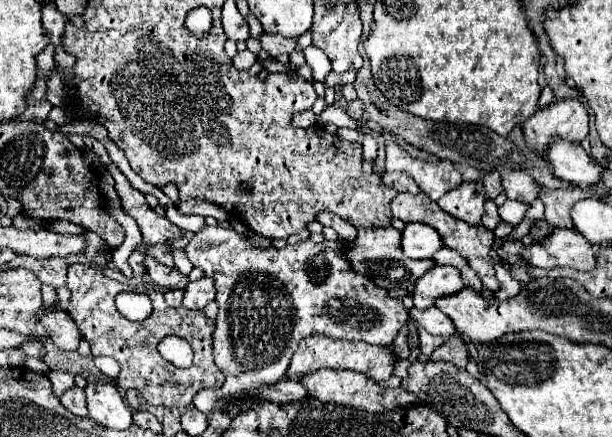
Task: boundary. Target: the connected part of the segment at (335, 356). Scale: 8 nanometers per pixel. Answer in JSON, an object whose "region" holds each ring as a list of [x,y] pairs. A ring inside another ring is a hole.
{"region":[[[306,337],[300,341],[298,351],[294,353],[290,367],[286,371],[286,379],[300,379],[306,373],[318,371],[318,369],[350,369],[350,371],[358,371],[366,377],[370,377],[372,381],[386,381],[392,375],[392,367],[394,367],[394,357],[390,349],[380,349],[378,345],[366,345],[362,341],[342,341],[342,339],[330,339],[330,337]]]}

